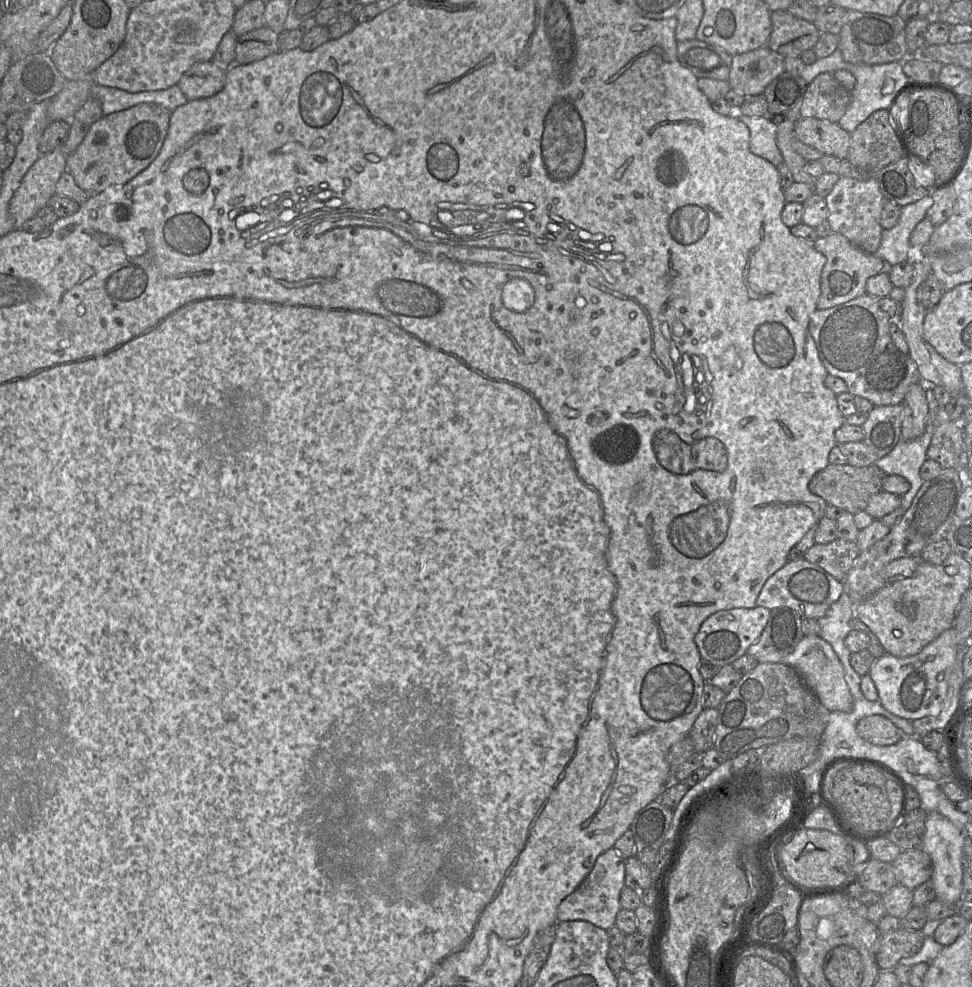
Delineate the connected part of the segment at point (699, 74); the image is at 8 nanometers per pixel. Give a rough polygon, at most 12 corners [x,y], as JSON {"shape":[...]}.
{"shape":[[696,39],[677,57],[698,79],[728,81],[733,56]]}

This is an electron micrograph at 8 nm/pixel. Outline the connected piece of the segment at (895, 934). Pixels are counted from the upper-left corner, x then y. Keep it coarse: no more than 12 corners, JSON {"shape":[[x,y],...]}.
{"shape":[[922,930],[881,933],[875,953],[880,971],[918,953]]}

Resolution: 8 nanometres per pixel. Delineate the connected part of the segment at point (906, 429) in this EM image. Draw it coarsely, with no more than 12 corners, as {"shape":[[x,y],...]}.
{"shape":[[925,382],[912,384],[903,399],[901,440],[922,435],[929,404]]}

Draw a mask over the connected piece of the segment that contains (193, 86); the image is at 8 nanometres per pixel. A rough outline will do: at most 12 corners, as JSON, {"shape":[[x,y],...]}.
{"shape":[[197,62],[177,84],[188,101],[223,89],[227,70]]}

